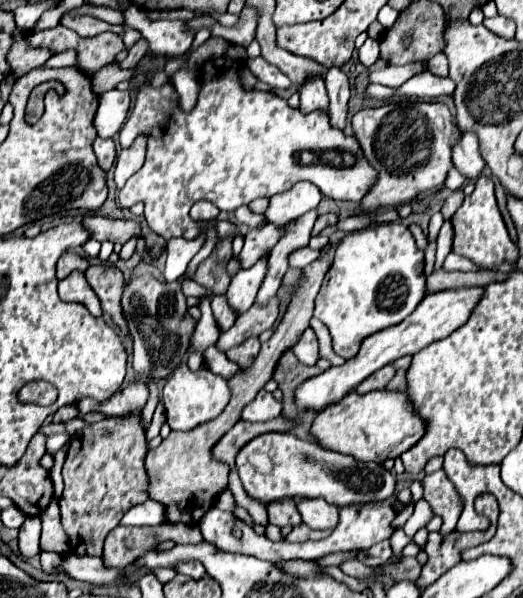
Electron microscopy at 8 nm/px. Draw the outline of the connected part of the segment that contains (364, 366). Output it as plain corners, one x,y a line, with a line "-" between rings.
458,287
458,289
446,289
446,291
426,295
426,299
422,301
422,305
418,305
412,317
406,317
400,325
394,325
392,329
384,329
380,333
374,333
374,337
368,337
368,341
364,341
364,345
360,347
358,355
352,361
346,361
342,367
330,367
328,371
304,381
296,389
296,405
300,409
324,409
340,401
344,395
356,389
366,377
370,377
386,363
392,363
404,355
414,355
426,345
448,337
452,329
460,329
470,319
472,311
476,309
482,297
484,297
484,287

